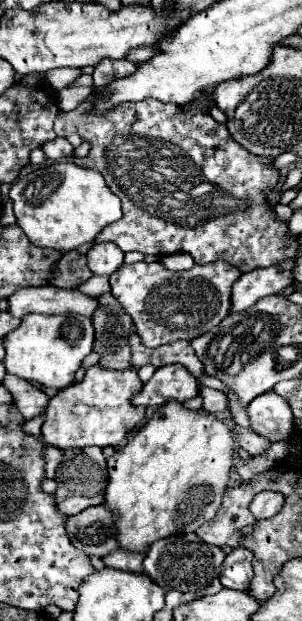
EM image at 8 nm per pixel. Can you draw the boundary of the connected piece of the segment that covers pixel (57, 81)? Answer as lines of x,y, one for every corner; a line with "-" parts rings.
56,68
56,70
46,72
48,82
50,82
52,88
56,88
56,90
66,88
70,82
74,82
76,76
80,76
80,70
78,70
78,68

